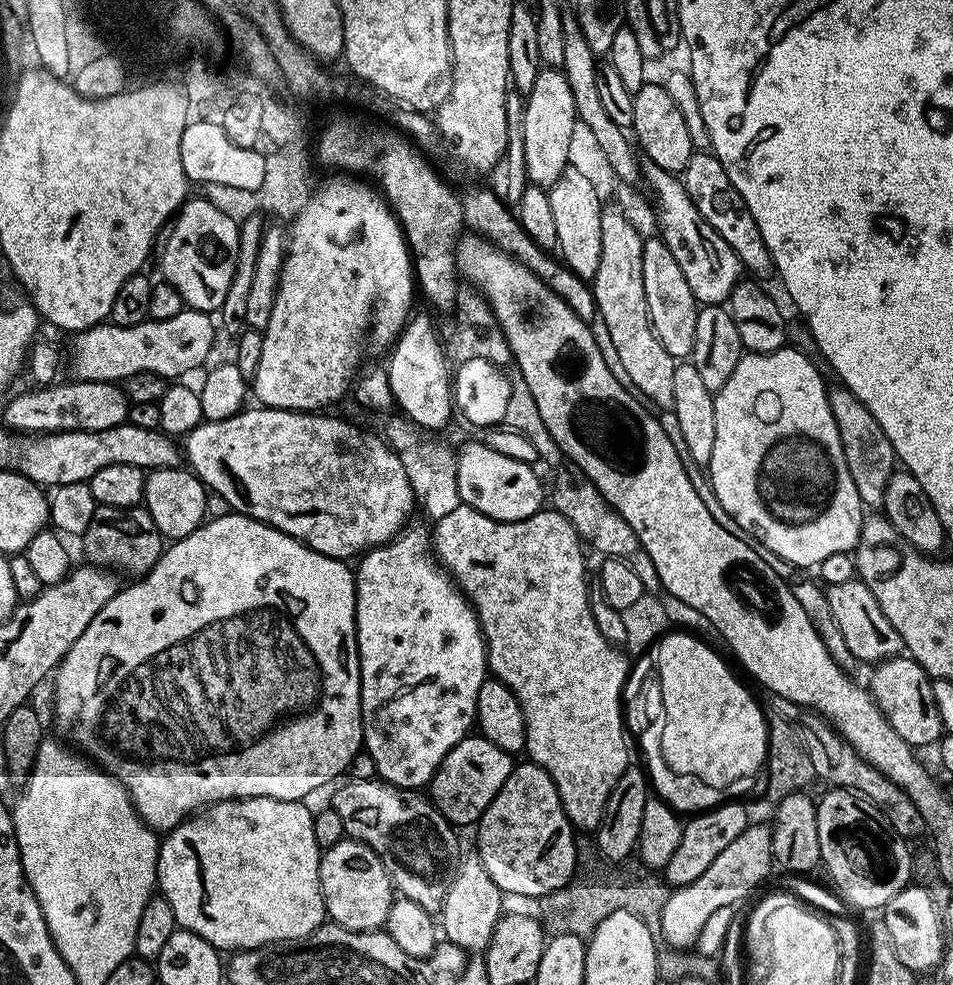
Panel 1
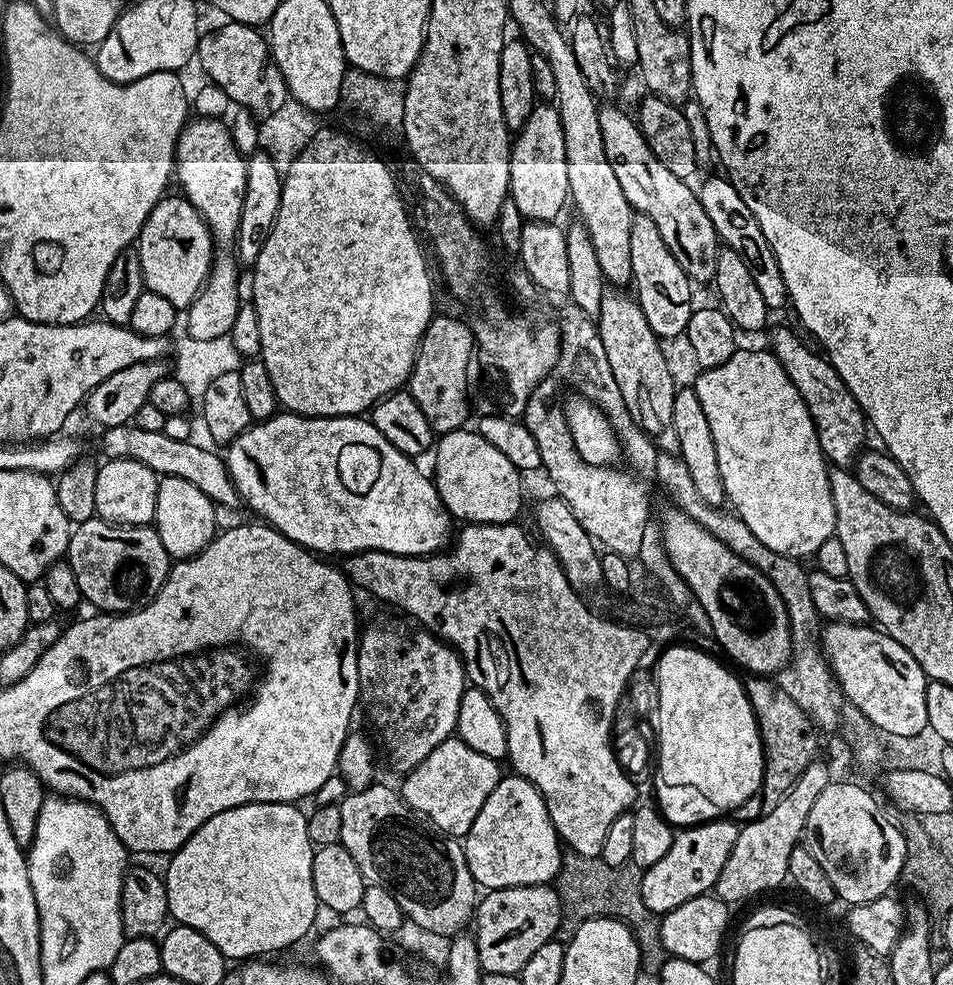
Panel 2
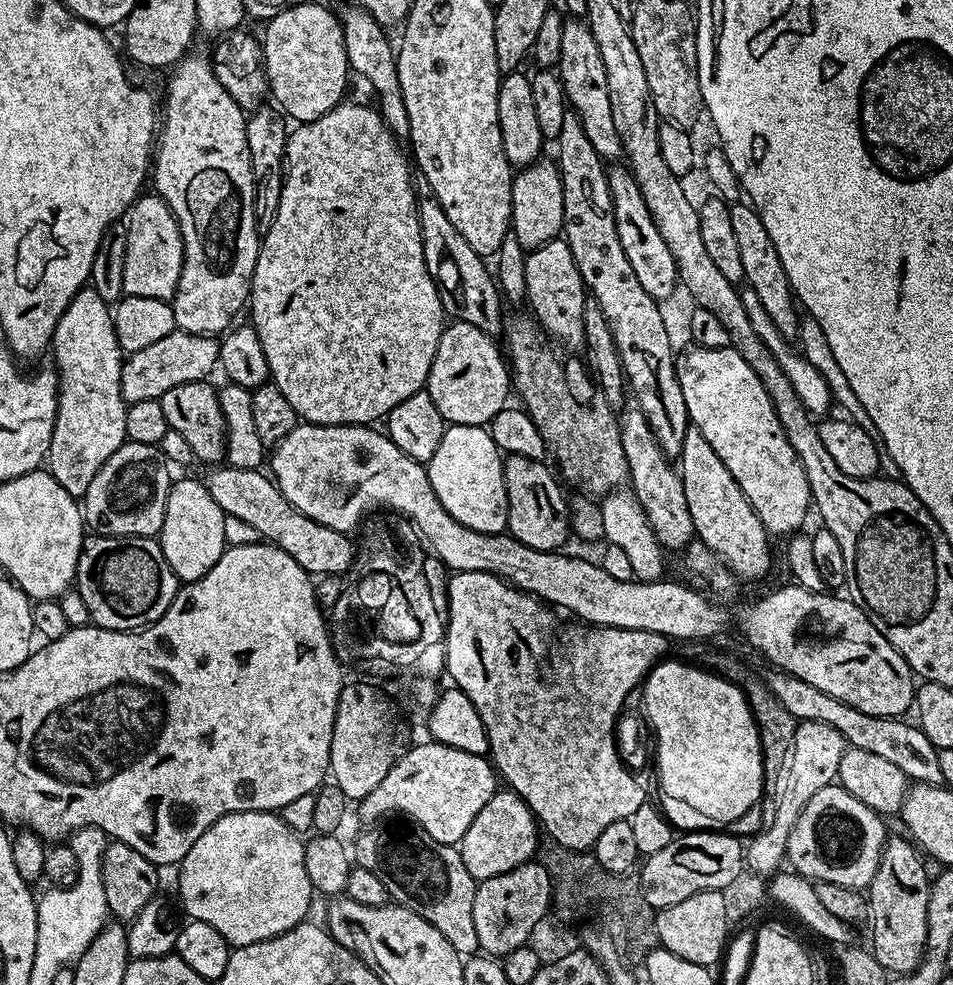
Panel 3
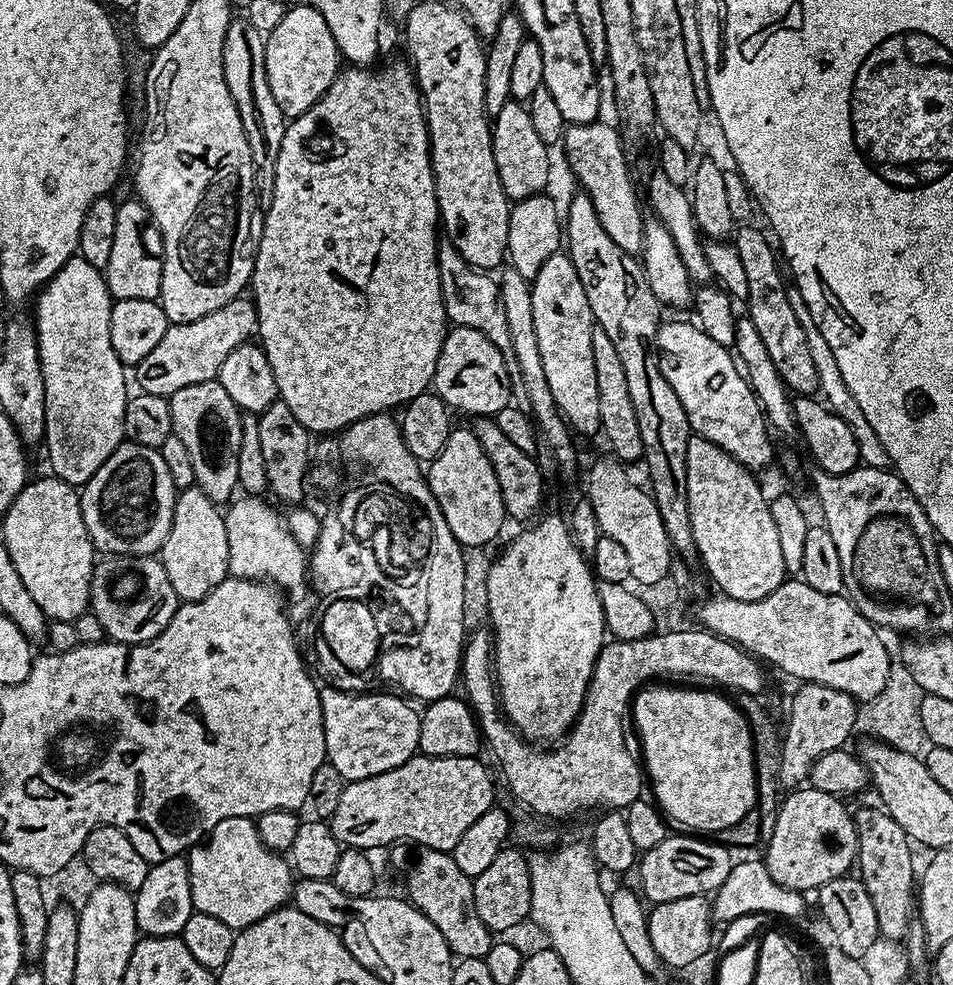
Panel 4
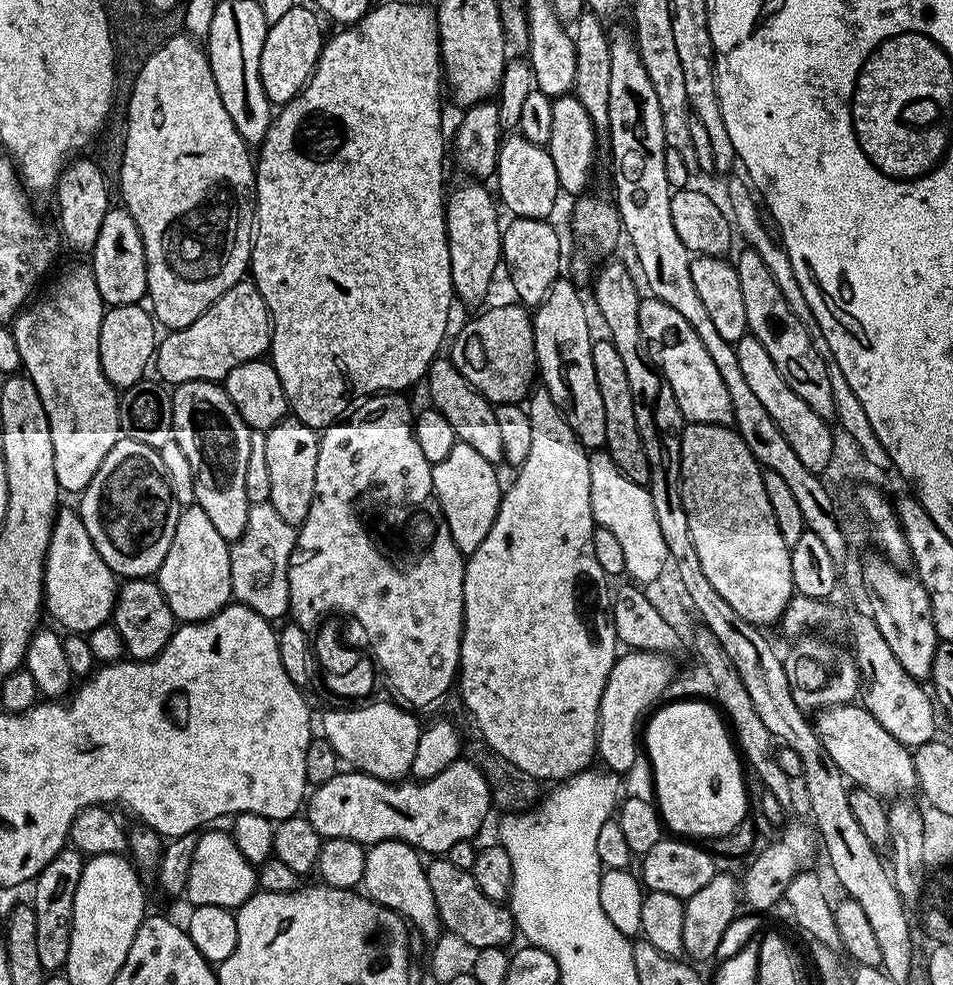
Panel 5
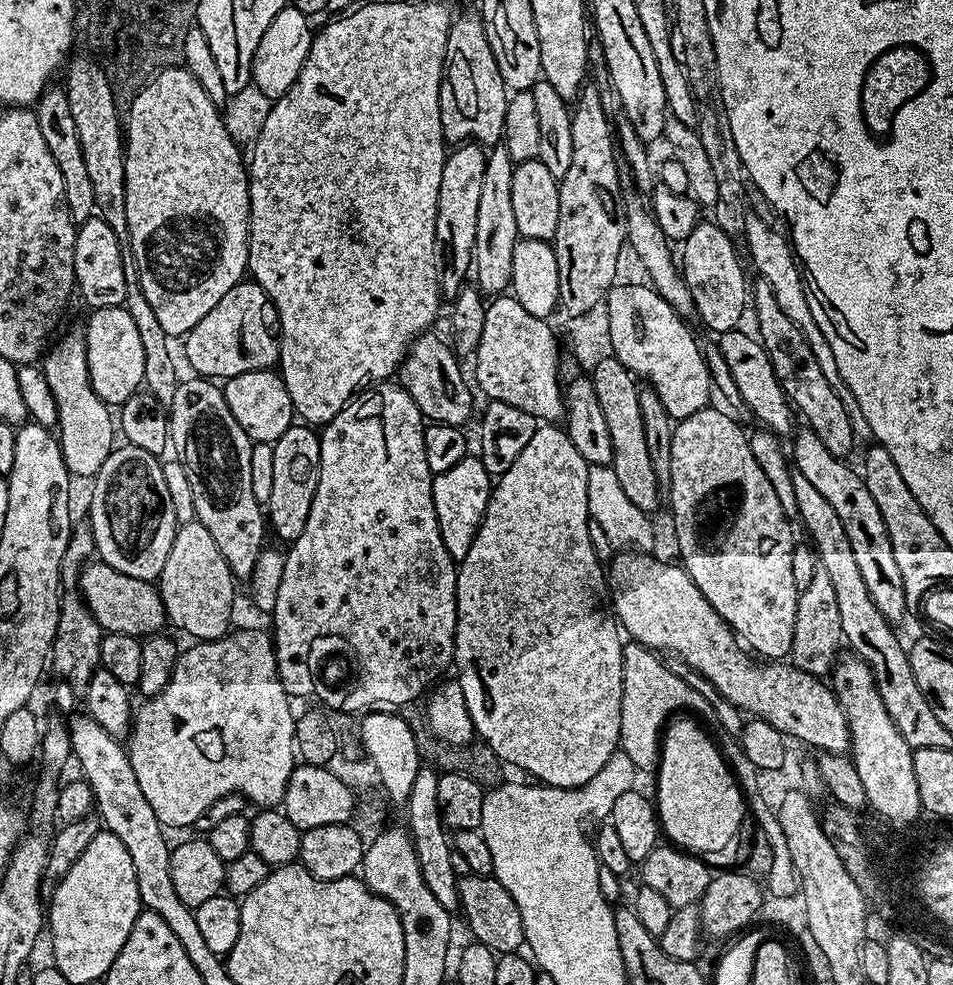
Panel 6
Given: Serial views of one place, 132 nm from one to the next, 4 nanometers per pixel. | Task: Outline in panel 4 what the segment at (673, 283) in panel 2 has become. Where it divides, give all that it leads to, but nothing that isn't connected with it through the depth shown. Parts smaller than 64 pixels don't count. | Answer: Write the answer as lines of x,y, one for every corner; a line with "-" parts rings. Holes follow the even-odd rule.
597,122
595,124
573,124
565,127
563,140
566,148
566,158
576,176
576,183
594,202
594,210
598,210
598,222
602,222
602,230
622,246
622,250
633,254
643,253
644,250
644,222
645,213
640,213
642,200
636,197
636,186
632,182
632,176
628,173
628,160
624,157
624,144
621,133
616,132
608,124

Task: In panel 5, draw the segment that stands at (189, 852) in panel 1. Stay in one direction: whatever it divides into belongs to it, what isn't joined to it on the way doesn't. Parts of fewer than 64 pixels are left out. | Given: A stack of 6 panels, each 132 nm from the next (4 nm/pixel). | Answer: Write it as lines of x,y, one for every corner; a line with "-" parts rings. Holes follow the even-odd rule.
204,830
200,832
200,841
198,846
194,846
194,862
190,862
190,878
188,879
188,886
186,889
186,900
189,900
189,905
192,906
222,906
223,908
238,909
246,903
251,896
257,891
258,888
258,872
254,865
247,860
242,854
242,850
238,850
235,840
232,839
231,835
227,831
224,832
208,832
212,830

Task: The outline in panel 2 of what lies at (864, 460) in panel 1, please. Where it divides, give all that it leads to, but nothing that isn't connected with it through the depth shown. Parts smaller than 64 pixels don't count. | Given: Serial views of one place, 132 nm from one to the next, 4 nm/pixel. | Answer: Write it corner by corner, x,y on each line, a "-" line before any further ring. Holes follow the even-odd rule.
776,328
772,332
770,351
778,358
778,362
782,362
782,370
786,370
790,382
794,382
794,390
802,394
802,402
806,402
806,410
810,410
810,418
816,427
825,460
829,465
851,469
865,447
864,435
869,435
870,428
864,411
860,409
860,403
840,377
838,370
834,370
827,355
813,348
807,348
788,328

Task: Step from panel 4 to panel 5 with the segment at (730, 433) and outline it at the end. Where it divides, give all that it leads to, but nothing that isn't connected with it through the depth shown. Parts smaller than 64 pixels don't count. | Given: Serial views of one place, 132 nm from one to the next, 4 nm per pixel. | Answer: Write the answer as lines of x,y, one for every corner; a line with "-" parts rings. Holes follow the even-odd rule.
644,298
640,301
638,310
638,324
642,326
642,334
648,341
648,350
652,353
652,359
660,372
664,375
664,381
674,390
678,410
683,414
688,424
727,424
733,423
730,393
726,391
726,382
722,382
722,374
714,367
710,353
706,346
702,346
702,338
694,334
690,322
674,310
674,306
666,306
666,302
655,298

